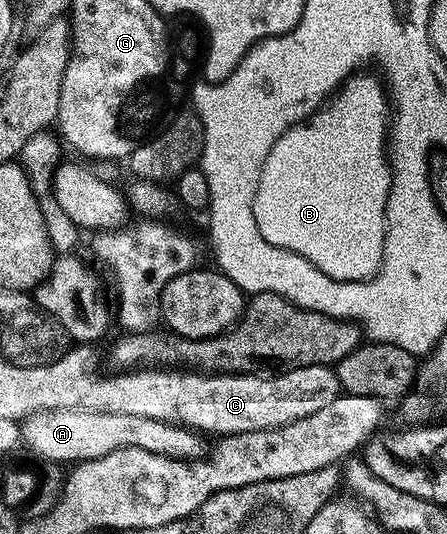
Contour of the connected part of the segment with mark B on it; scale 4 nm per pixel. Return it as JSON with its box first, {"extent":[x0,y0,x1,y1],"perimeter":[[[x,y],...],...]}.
{"extent":[253,75,391,281],"perimeter":[[[352,75],[343,82],[337,96],[330,100],[315,116],[306,123],[295,125],[269,151],[265,163],[261,167],[261,175],[257,183],[257,195],[253,199],[253,215],[257,220],[258,230],[266,242],[273,243],[282,249],[292,250],[294,253],[309,259],[314,266],[325,275],[329,275],[338,281],[366,281],[368,277],[375,276],[379,271],[384,253],[384,231],[387,226],[387,200],[391,190],[391,166],[389,153],[385,146],[389,141],[389,97],[385,92],[385,85],[378,76],[363,77],[364,75]]]}

